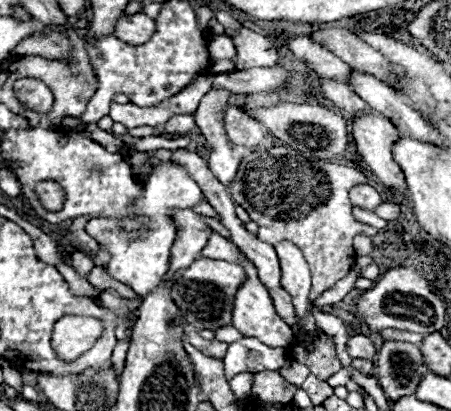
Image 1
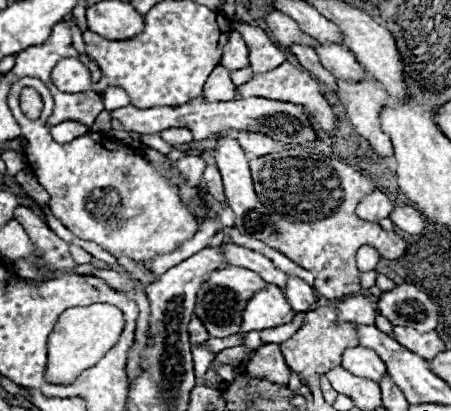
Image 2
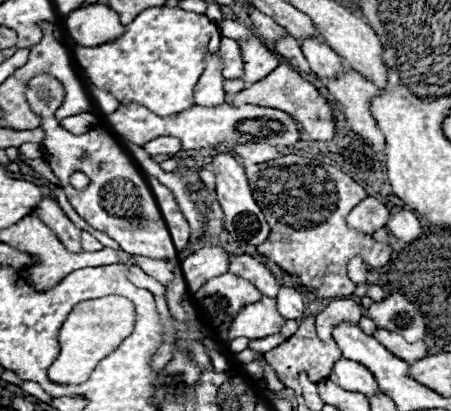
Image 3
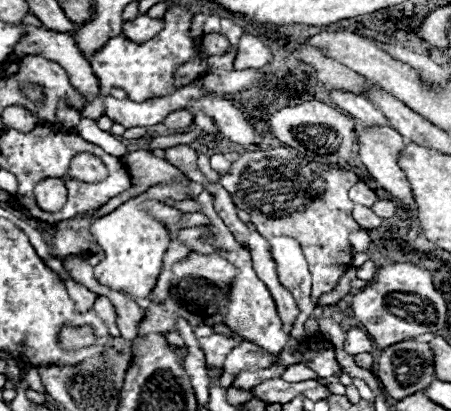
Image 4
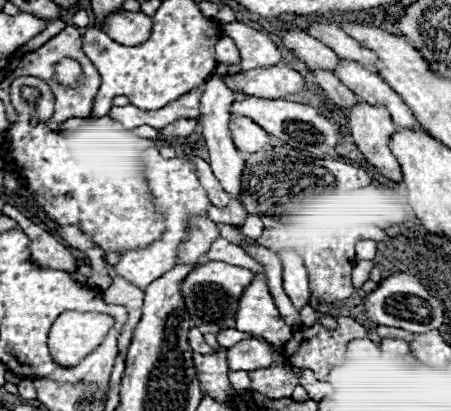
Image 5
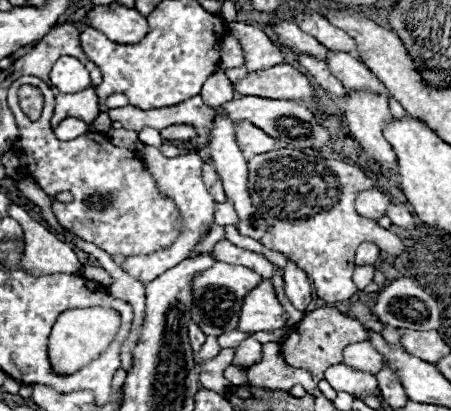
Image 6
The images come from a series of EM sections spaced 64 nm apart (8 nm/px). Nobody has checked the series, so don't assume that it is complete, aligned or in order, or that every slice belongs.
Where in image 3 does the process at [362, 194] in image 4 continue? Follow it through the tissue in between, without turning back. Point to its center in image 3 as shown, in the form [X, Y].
[368, 216]

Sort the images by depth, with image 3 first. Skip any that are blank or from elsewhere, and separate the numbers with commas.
3, 2, 6, 5, 1, 4

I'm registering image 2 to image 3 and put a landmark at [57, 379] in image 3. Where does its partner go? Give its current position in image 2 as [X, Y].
[48, 385]

